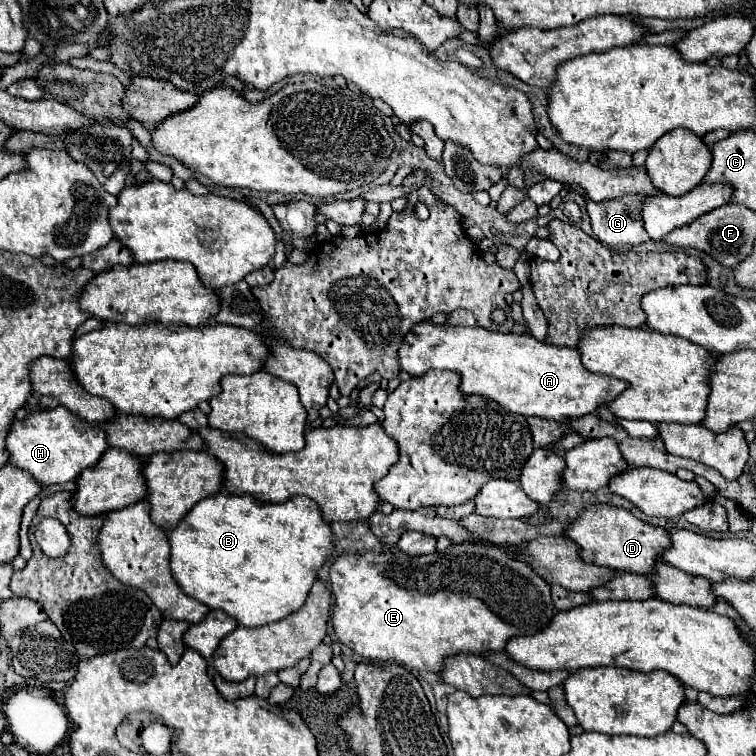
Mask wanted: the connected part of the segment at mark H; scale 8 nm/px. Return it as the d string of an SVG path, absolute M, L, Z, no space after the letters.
M57 406L55 410L27 414L23 420L15 418L5 438L9 464L27 470L41 486L75 480L81 470L93 466L107 448L109 446L103 438L103 430L99 430L97 424L83 422L63 406Z

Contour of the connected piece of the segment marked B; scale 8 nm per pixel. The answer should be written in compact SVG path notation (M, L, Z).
M213 494L197 502L169 532L171 574L177 586L209 610L223 610L239 626L265 626L299 610L317 580L317 572L331 554L333 534L321 518L319 506L307 496L291 496L281 504L259 504L253 496Z

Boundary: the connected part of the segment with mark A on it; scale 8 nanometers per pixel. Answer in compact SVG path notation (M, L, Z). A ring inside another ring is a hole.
M431 320L415 324L405 336L399 348L399 366L411 376L425 376L429 370L457 372L461 374L459 390L465 396L477 394L515 414L557 422L591 414L627 388L623 380L587 372L579 362L577 348L549 346L529 334L495 332L479 326L461 328L433 324Z

